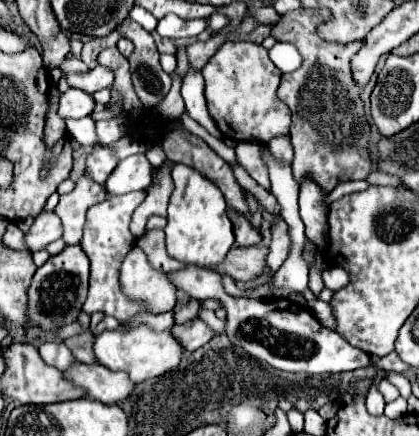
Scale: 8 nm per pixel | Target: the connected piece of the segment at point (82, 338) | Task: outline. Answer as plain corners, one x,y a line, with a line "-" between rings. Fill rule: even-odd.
80,313
80,315
78,315
78,323
82,325
82,333
66,339
64,343
70,347
70,351
72,351
82,363
94,365
94,363
98,363
98,361
96,361
96,355
94,355
94,335
88,331
90,315

